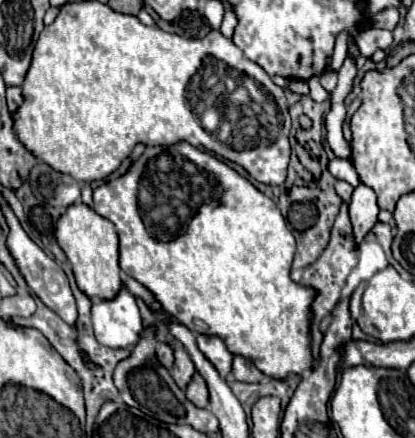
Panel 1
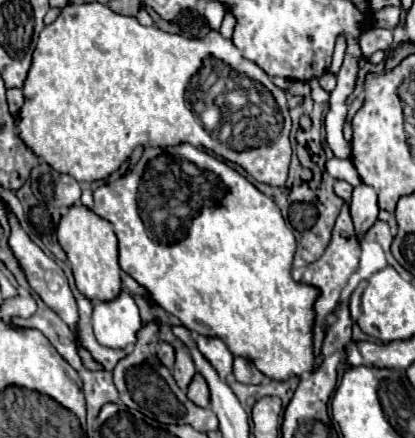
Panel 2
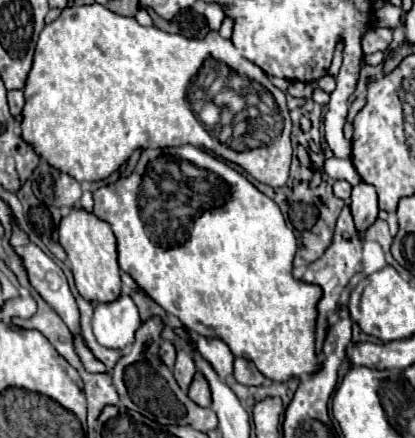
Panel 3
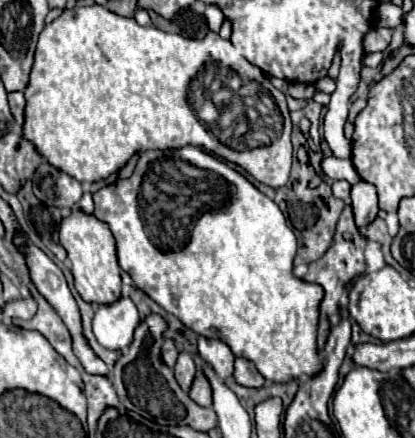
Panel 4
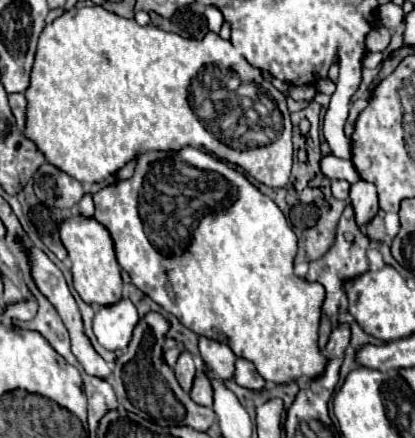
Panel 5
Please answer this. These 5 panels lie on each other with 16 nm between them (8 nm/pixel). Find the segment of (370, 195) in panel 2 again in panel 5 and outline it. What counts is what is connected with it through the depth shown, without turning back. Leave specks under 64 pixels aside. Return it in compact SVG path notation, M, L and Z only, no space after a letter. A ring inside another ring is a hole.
M358 180L350 186L350 200L356 212L356 220L360 226L366 226L378 212L378 196L376 186L366 180Z

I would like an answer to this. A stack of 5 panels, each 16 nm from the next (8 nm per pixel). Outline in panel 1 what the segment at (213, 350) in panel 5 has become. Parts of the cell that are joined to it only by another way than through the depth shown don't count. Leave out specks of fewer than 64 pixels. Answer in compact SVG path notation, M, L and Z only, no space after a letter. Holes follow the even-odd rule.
M204 334L196 336L196 344L198 344L200 352L210 360L210 364L218 370L218 374L222 378L226 378L232 370L230 350L226 348L226 344L218 336L204 336Z

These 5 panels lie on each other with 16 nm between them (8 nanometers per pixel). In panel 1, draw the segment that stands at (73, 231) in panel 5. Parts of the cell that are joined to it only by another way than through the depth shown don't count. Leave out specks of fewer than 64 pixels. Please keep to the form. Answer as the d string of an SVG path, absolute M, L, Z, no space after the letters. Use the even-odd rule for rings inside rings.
M82 202L72 204L72 208L68 208L56 224L56 240L72 264L72 272L82 294L88 298L112 300L120 292L122 280L118 266L118 236L108 220L96 216L96 212Z

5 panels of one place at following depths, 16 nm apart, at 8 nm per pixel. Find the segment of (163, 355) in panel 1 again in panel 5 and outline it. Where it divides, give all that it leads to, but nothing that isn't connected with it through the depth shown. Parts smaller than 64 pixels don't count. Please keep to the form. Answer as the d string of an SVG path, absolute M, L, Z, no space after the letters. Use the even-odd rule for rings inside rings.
M168 338L168 340L166 340L166 344L164 344L164 358L168 360L168 364L170 364L170 366L174 366L174 364L176 364L176 360L178 360L180 352L182 352L182 346L180 346L174 338Z

